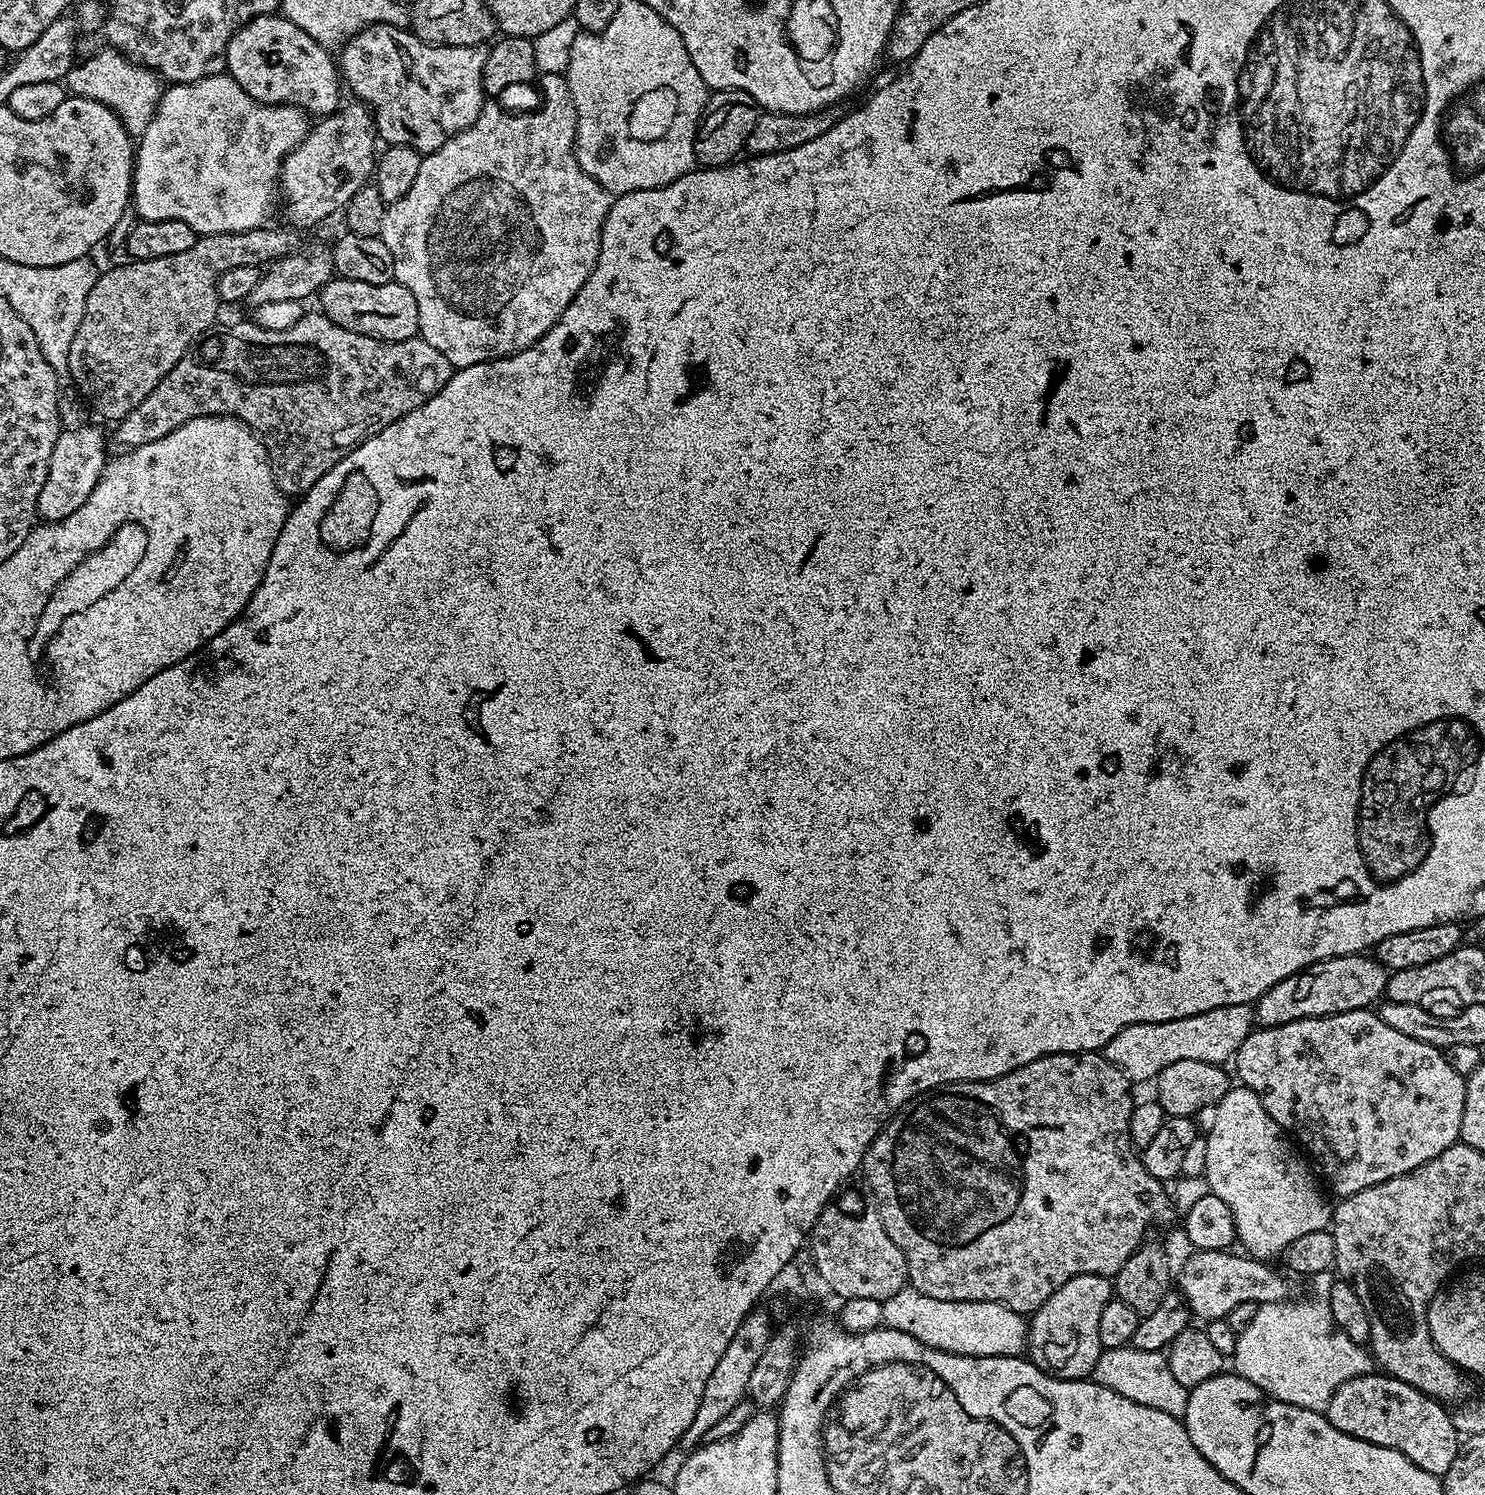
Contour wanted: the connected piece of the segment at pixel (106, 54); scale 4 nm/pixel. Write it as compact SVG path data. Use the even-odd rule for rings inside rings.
M104 46L101 52L94 53L89 60L82 60L73 63L67 74L67 91L73 96L94 98L110 106L110 110L120 119L129 137L139 138L143 135L148 123L154 118L156 104L160 101L161 77L129 60L123 52L118 52L111 46Z

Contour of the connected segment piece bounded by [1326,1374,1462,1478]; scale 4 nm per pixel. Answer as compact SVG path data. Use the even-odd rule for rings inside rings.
M1369 1374L1350 1378L1330 1398L1327 1418L1342 1434L1362 1438L1362 1442L1374 1442L1374 1446L1386 1446L1398 1450L1422 1466L1426 1474L1443 1477L1454 1466L1462 1443L1461 1433L1456 1431L1453 1413L1447 1412L1441 1401L1422 1394L1414 1386L1387 1374Z

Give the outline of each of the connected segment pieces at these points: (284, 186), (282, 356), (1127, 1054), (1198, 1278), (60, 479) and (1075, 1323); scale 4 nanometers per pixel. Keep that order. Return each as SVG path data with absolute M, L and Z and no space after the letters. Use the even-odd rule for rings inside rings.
M351 103L313 123L306 139L284 158L278 192L288 203L287 223L293 229L312 228L327 216L337 215L373 179L378 136L372 114L367 104Z
M319 310L306 313L301 320L296 320L293 324L286 325L285 328L272 329L263 328L260 324L236 324L233 328L226 329L225 332L215 332L205 335L203 339L184 352L178 366L174 366L174 370L170 370L170 374L166 374L166 378L162 378L162 382L158 382L158 386L154 386L154 390L150 390L150 394L146 394L146 398L142 398L142 402L138 402L138 406L134 406L134 410L130 410L130 414L126 414L118 421L115 428L116 440L121 444L119 447L124 450L131 450L146 442L166 438L166 434L178 430L178 426L182 426L199 416L235 416L247 424L264 441L264 449L268 451L268 460L272 464L274 478L280 489L284 491L285 496L289 498L303 496L316 485L318 478L322 478L322 474L326 474L338 462L342 462L342 458L346 458L346 454L354 451L359 444L366 442L374 434L386 430L386 426L398 422L398 418L410 414L410 410L425 404L429 396L442 390L442 386L446 386L446 382L452 377L454 371L452 363L446 358L446 354L434 350L434 346L430 346L430 342L419 338L403 340L402 342L386 342L378 338L366 338L362 334L354 334L354 330L342 330L342 326L330 322L330 318L326 318L324 313Z
M1247 1004L1238 1006L1218 1006L1190 1018L1178 1018L1170 1022L1150 1022L1149 1024L1128 1024L1102 1050L1104 1057L1129 1081L1155 1081L1159 1072L1166 1070L1174 1062L1206 1062L1227 1065L1235 1057L1238 1046L1254 1028L1254 1012Z
M1193 1251L1192 1257L1178 1268L1178 1291L1188 1306L1188 1311L1201 1322L1222 1320L1228 1317L1234 1306L1242 1302L1256 1305L1289 1299L1288 1284L1265 1261L1253 1260L1247 1254L1235 1256L1235 1251Z
M91 422L79 426L68 426L63 429L54 442L54 454L50 454L50 470L46 474L46 486L42 486L42 494L38 494L36 514L41 521L51 522L70 518L100 481L104 472L104 465L109 459L108 444L104 441L104 432L95 428Z
M1086 1274L1075 1276L1066 1282L1037 1310L1031 1313L1027 1321L1028 1339L1026 1341L1026 1356L1034 1366L1038 1366L1046 1374L1057 1376L1060 1380L1083 1380L1091 1377L1094 1366L1101 1354L1100 1339L1098 1338L1098 1314L1102 1314L1102 1306L1113 1299L1114 1284L1109 1277Z

